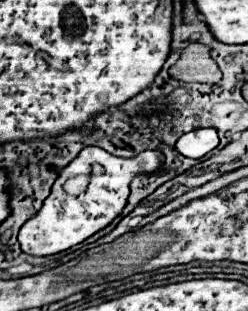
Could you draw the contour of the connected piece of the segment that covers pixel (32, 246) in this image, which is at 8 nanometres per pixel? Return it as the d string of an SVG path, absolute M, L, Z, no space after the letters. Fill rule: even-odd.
M96 147L82 149L82 153L70 165L58 172L51 193L40 211L22 225L20 235L18 235L22 251L28 255L46 257L46 255L68 251L70 247L86 241L100 229L108 227L122 213L122 209L128 203L132 177L136 177L138 173L154 171L162 163L164 163L164 157L157 150L148 149L133 158L120 158L104 153L102 149L96 149ZM63 187L70 195L80 195L67 197ZM85 190L86 193L82 193Z

